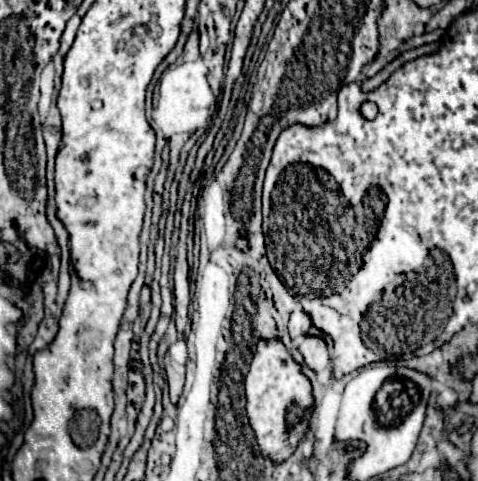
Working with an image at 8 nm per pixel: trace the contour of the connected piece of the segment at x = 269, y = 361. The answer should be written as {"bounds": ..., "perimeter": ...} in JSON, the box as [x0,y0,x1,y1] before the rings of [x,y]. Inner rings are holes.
{"bounds":[245,338,315,464],"perimeter":[[[261,338],[257,342],[255,356],[245,376],[245,400],[247,400],[245,412],[255,432],[261,454],[275,464],[285,462],[309,432],[309,418],[313,414],[315,400],[313,400],[311,380],[303,374],[301,364],[293,360],[293,356],[287,352],[285,344],[279,338],[269,338],[269,340]],[[291,404],[297,404],[305,412],[301,420],[293,424],[289,424],[287,420]]]}

